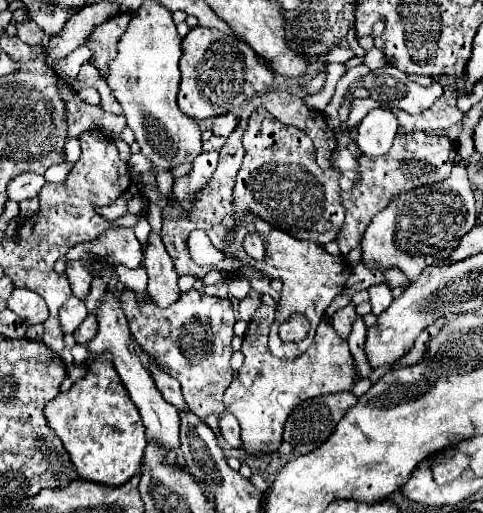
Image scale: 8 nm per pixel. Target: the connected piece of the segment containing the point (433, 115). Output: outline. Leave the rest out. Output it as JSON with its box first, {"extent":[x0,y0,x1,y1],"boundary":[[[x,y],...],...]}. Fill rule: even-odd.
{"extent":[394,87,462,133],"boundary":[[[444,87],[442,97],[438,97],[438,101],[422,111],[420,115],[410,117],[404,111],[394,111],[398,117],[400,127],[410,133],[410,131],[442,131],[442,129],[450,129],[454,123],[458,123],[462,119],[462,113],[456,107],[456,89],[454,87]]]}

